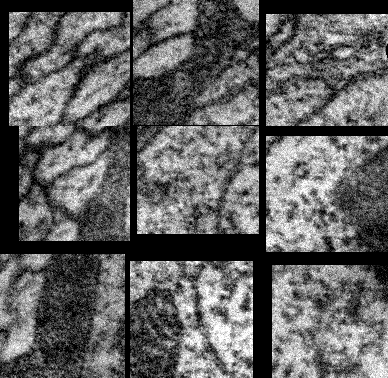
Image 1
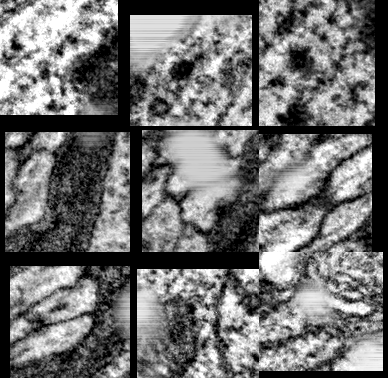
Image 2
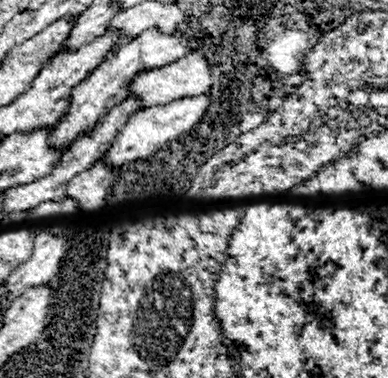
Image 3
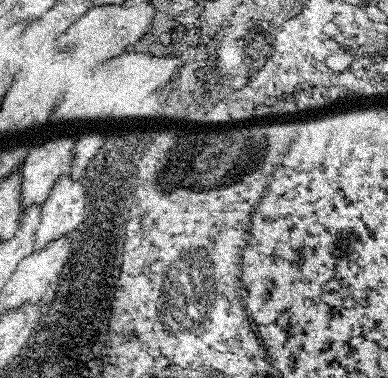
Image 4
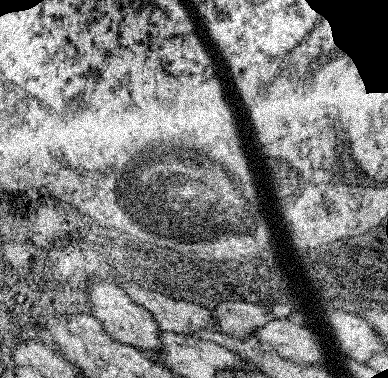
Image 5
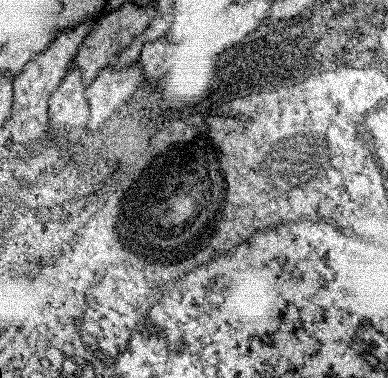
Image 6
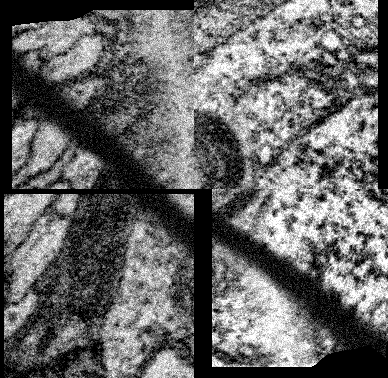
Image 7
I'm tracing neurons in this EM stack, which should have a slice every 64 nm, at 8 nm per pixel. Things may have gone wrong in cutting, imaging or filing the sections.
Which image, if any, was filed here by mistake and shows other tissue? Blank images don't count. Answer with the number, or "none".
none

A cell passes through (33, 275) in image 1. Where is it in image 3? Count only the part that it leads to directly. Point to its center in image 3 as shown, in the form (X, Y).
(25, 321)

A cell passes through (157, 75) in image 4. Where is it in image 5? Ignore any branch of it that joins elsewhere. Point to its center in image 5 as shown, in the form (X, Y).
(128, 321)

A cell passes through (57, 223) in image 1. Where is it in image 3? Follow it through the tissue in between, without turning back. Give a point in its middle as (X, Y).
(45, 264)

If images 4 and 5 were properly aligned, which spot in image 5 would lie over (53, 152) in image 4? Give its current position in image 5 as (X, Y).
(268, 335)

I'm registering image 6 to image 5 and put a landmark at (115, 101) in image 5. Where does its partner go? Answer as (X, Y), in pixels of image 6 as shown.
(191, 310)

